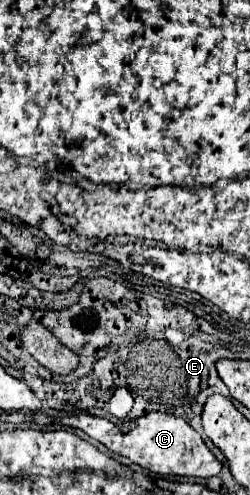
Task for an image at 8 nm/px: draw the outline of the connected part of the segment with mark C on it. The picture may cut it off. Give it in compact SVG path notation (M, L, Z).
M149 412L141 418L129 420L127 428L117 426L105 418L79 414L69 416L67 426L79 428L85 434L89 434L93 440L105 444L111 452L121 454L129 458L131 462L139 464L141 468L159 474L159 476L193 476L193 478L209 478L217 476L221 472L221 462L213 456L213 452L207 448L203 438L187 424L185 418L173 416L167 412Z

